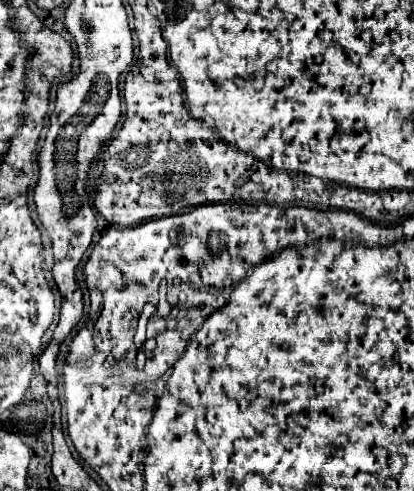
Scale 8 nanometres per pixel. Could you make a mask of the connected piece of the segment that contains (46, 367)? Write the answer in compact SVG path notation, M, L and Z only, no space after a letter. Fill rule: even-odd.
M51 341L49 347L43 351L43 355L39 357L39 365L41 365L41 373L47 381L47 389L49 389L49 397L53 401L53 405L59 405L59 389L57 389L57 355L59 355L61 343L59 341Z

